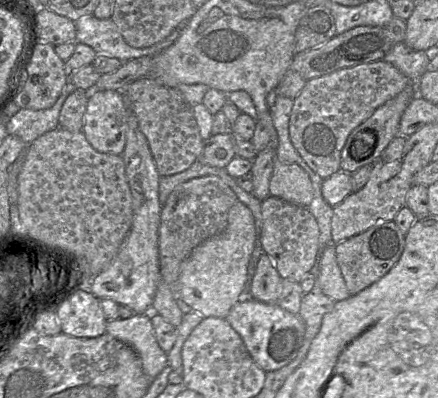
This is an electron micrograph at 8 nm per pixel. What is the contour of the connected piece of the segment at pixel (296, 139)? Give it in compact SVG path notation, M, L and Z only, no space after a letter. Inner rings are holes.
M384 60L342 68L307 80L301 92L293 99L289 120L290 140L306 164L325 180L340 171L341 151L352 130L369 118L378 107L412 84L407 76Z

